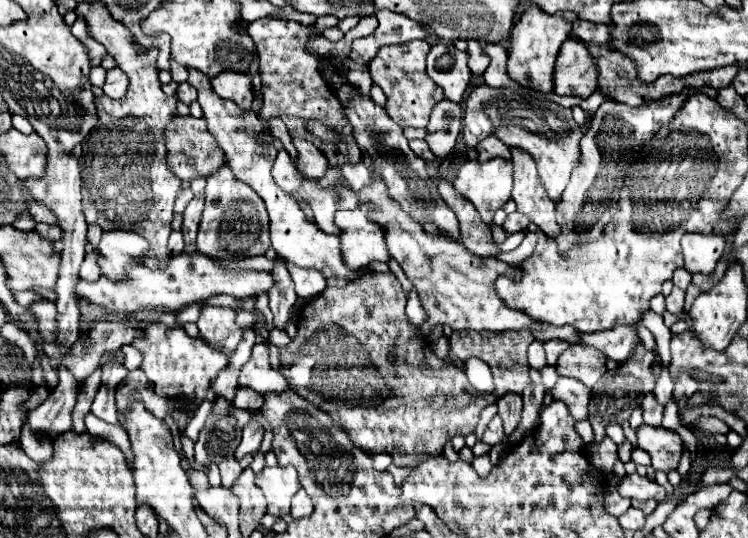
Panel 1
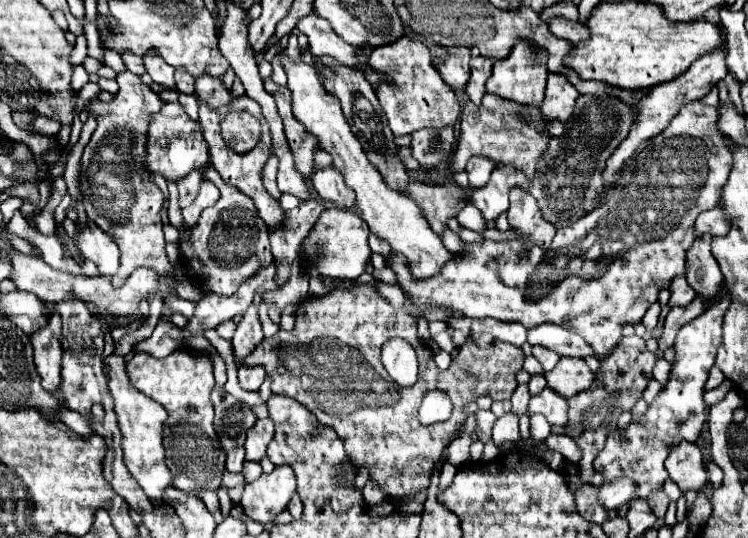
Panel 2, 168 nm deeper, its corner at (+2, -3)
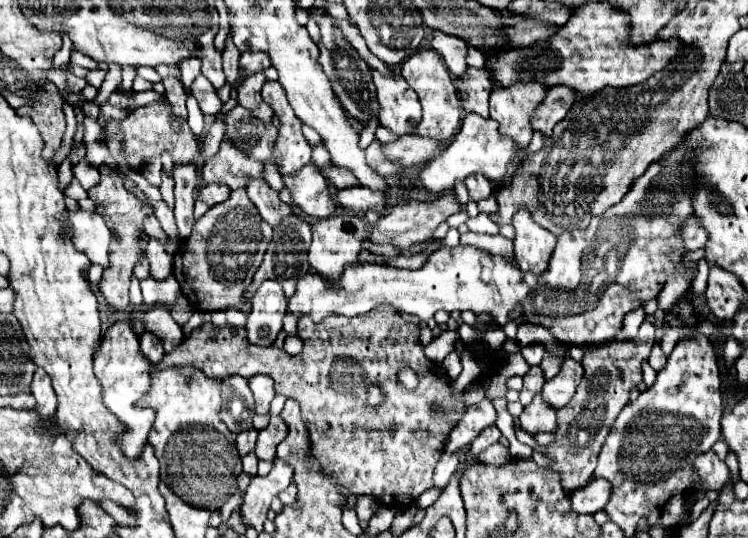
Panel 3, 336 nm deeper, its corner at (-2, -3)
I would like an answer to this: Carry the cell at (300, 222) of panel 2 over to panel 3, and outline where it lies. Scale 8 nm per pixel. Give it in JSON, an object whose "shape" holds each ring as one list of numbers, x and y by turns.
{"shape":[[253,179,247,183,245,189,247,189,249,199,259,209,263,221,267,221,271,227,277,227,283,217,293,215,293,211,295,211,291,205,283,203,279,199,279,193,273,191,267,183,257,183,257,179]]}

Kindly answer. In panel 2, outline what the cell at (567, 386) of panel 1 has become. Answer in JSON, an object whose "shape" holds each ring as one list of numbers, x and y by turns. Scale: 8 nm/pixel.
{"shape":[[549,387,531,397,527,415,535,413,541,413,551,425,567,425,567,401,561,395,553,393]]}

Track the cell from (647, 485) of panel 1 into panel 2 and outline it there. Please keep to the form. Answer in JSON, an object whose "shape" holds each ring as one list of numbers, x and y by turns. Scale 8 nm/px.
{"shape":[[729,295,721,297,719,301,711,303,707,311,703,311,699,317,695,317,693,321,681,327,681,331,677,333,675,345,673,345,675,361,671,363,669,381,663,385,661,393,647,407,647,411,637,419,637,423,623,431,615,429,615,433,611,435,613,443,607,441,605,449,595,457,593,467,597,473,601,473,605,479,621,477,615,481,603,481,603,485,599,487,597,501,607,511,617,509,617,515,625,517,631,507,631,501,627,499,635,497,635,483,637,483,637,499,647,499,651,491,663,489,663,483,669,477,663,465,667,447,671,447,673,443,681,443,681,441,689,441,689,443,697,441,707,421,707,405,703,401,705,381,709,377,709,369,715,363,717,347,721,345,721,325,723,325,721,321,729,307,729,299,731,299]]}

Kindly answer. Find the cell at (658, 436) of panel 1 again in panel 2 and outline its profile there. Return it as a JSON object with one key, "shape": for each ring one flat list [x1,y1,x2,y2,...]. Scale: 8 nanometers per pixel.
{"shape":[[679,443,677,447,669,447,669,459,665,461,669,477,677,483,677,487,687,491,699,491,707,485,707,467,703,455,693,443]]}

